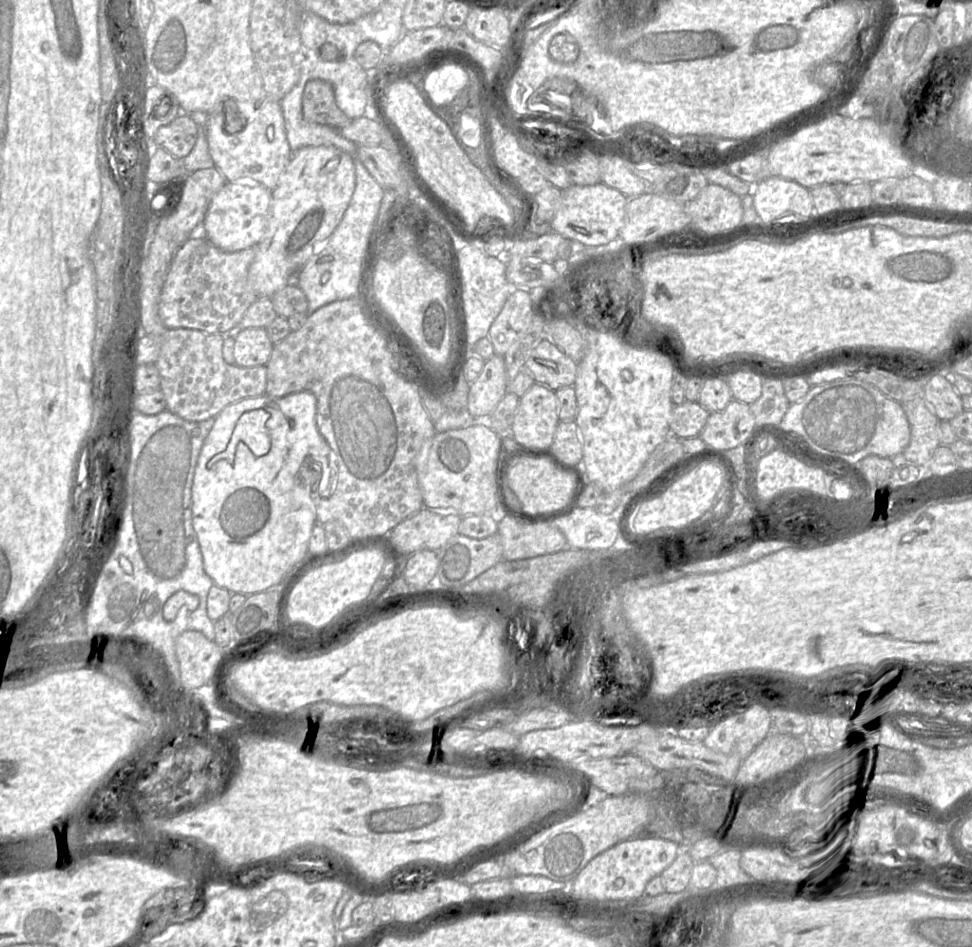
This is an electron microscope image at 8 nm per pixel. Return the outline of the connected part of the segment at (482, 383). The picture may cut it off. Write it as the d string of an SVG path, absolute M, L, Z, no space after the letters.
M494 354L485 360L478 378L469 384L467 410L473 417L490 415L507 392L507 374L503 356Z

